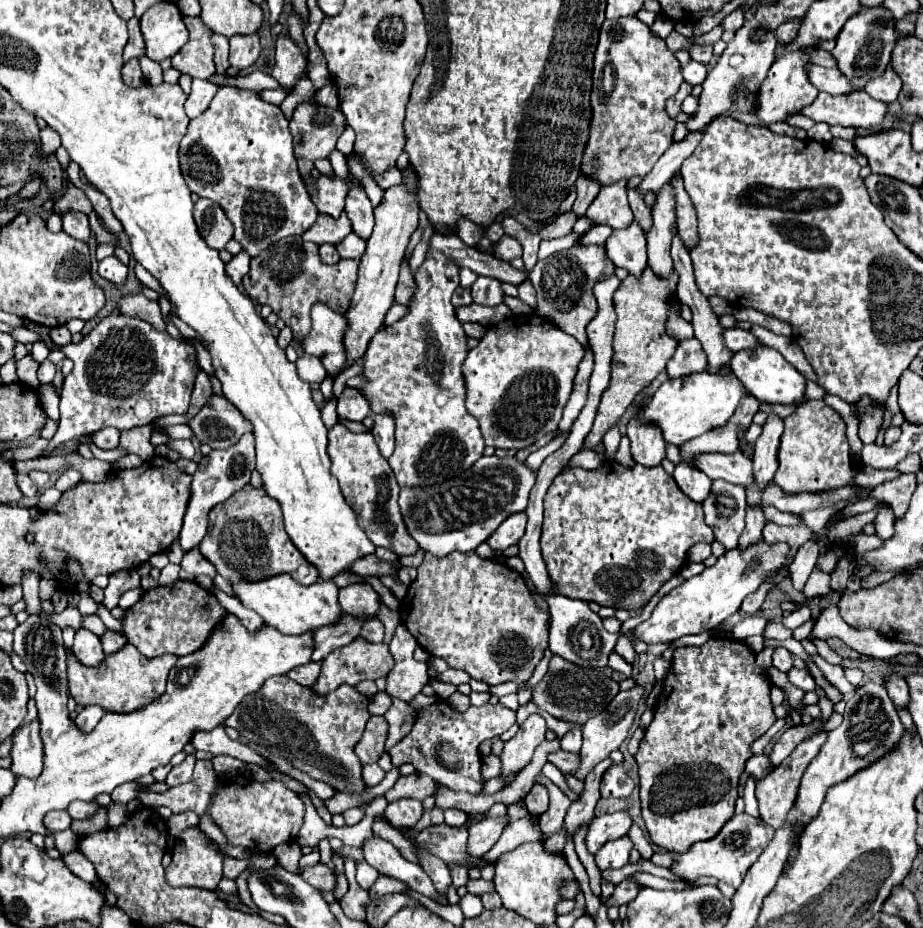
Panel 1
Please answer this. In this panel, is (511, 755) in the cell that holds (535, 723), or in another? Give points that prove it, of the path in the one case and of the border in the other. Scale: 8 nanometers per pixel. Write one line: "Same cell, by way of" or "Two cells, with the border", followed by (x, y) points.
Same cell, by way of (532, 733)

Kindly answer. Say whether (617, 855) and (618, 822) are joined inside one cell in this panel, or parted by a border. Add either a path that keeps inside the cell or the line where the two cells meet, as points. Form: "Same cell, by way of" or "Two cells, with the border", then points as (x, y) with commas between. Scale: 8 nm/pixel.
Two cells, with the border (594, 855), (596, 855), (596, 852), (600, 850), (600, 848), (602, 848), (604, 844), (607, 844), (612, 840), (617, 840), (618, 838), (626, 836)

